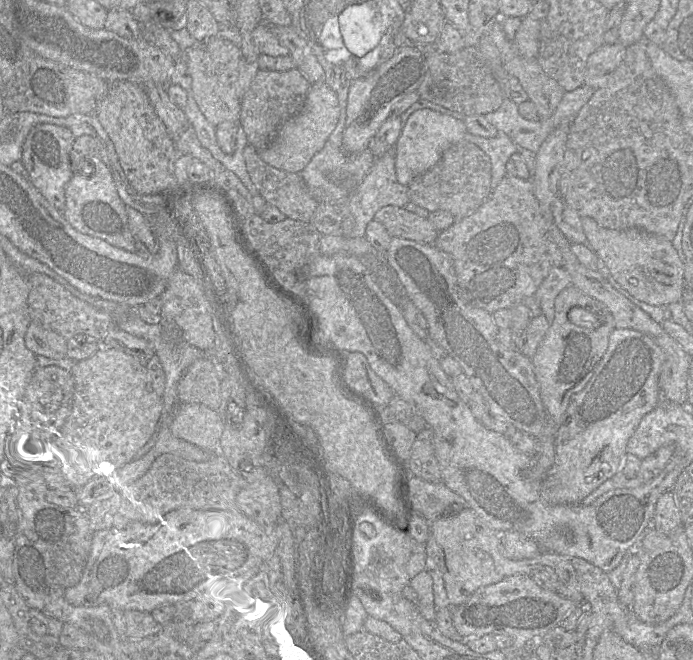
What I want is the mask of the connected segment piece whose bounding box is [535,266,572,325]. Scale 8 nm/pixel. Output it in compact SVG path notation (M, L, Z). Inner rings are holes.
M552 266L535 293L541 313L550 325L554 320L554 305L557 296L571 284L571 276L564 267Z

